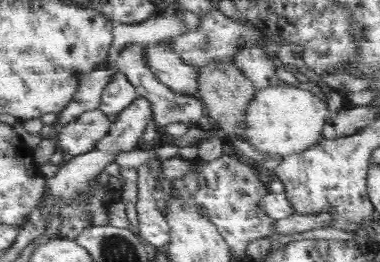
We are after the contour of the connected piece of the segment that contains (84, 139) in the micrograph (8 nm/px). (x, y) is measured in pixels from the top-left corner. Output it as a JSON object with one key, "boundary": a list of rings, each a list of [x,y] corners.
{"boundary":[[[99,109],[84,112],[60,130],[57,146],[74,157],[91,152],[108,135],[112,119]]]}

